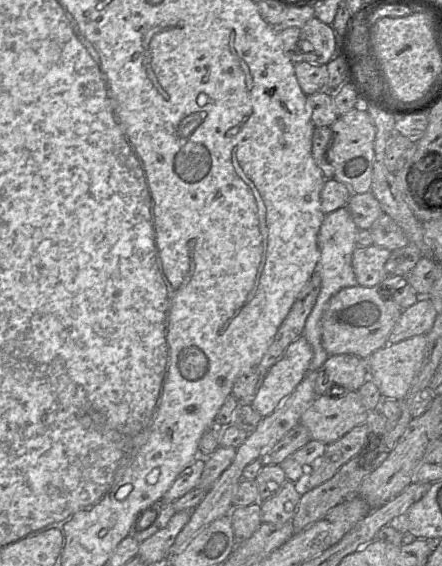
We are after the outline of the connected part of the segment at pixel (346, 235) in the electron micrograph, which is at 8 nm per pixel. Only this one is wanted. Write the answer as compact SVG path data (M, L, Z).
M341 207L326 214L318 233L318 247L320 259L316 266L316 272L321 277L321 289L317 301L309 314L302 332L302 336L312 346L314 356L309 366L309 371L318 371L329 358L328 353L322 346L321 339L321 317L331 299L340 290L358 285L353 267L352 256L357 248L356 237L359 228L355 225L347 207Z

